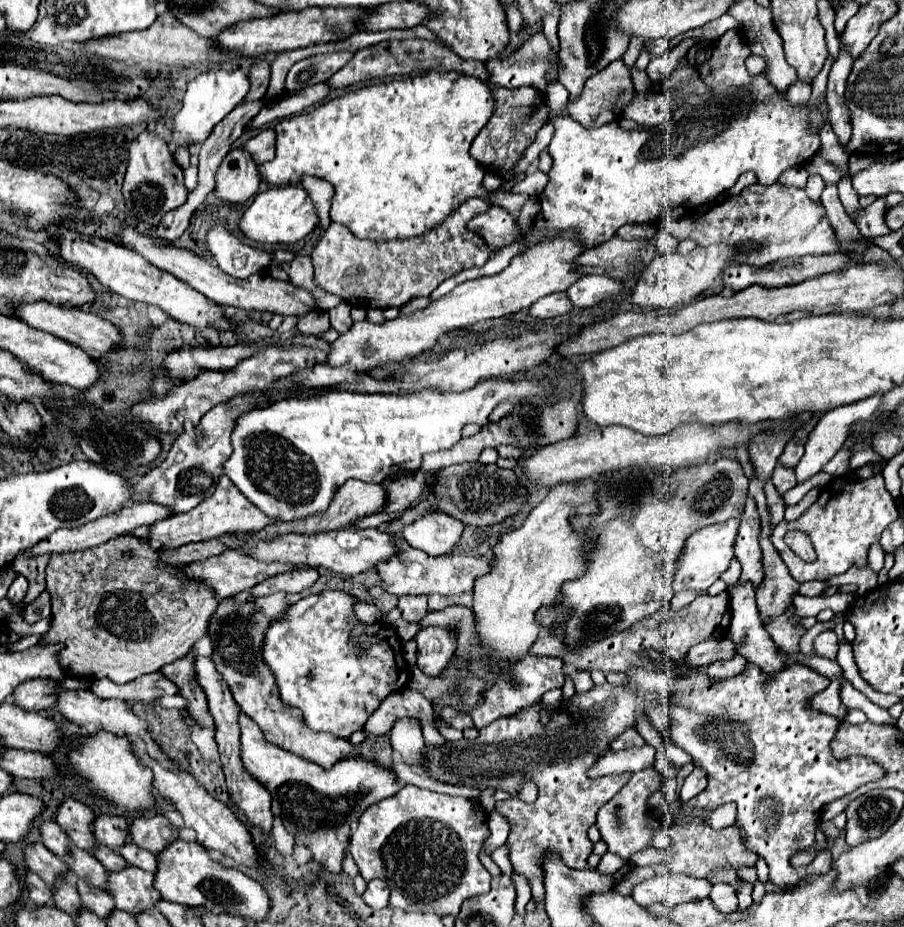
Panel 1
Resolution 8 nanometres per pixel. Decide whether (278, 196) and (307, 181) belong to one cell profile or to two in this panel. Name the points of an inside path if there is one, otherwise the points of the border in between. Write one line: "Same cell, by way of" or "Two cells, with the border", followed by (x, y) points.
Two cells, with the border (300, 183), (309, 192), (309, 195), (315, 202), (317, 213), (320, 215), (319, 227)

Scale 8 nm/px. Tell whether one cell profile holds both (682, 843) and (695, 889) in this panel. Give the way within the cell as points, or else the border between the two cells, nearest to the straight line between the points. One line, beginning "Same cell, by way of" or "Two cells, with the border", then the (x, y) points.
Two cells, with the border (630, 895), (634, 886), (654, 876), (669, 877), (671, 875), (685, 874), (694, 878), (707, 879)

